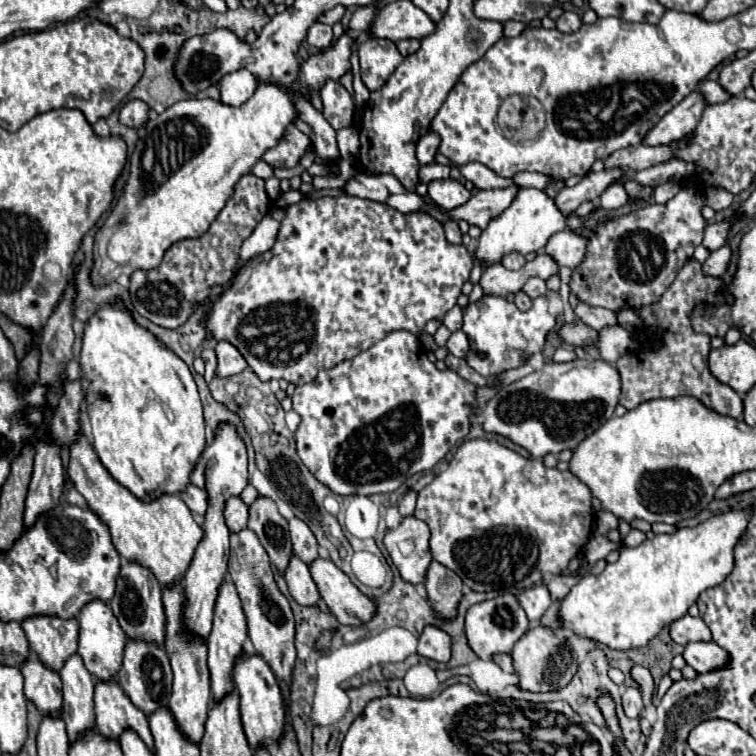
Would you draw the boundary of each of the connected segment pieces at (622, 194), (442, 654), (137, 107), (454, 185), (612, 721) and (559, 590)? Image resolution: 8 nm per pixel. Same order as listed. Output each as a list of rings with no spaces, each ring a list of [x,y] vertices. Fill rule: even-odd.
[[[619,183],[611,185],[609,189],[605,189],[603,195],[599,197],[599,203],[601,203],[603,209],[619,209],[619,207],[623,207],[627,201],[629,201],[629,195],[627,195],[627,191],[623,189],[623,185],[619,185]]]
[[[427,627],[421,633],[417,653],[431,661],[447,663],[451,657],[451,637],[445,631],[441,631],[439,627]]]
[[[133,99],[133,101],[127,101],[123,107],[121,107],[121,111],[119,111],[119,121],[123,123],[123,125],[127,125],[127,127],[141,127],[143,125],[143,121],[147,119],[147,111],[149,111],[149,107],[147,107],[147,103],[143,103],[143,101],[139,101],[139,99]]]
[[[445,179],[443,183],[429,183],[429,195],[437,205],[445,209],[461,207],[471,197],[471,193],[459,181],[453,179]]]
[[[601,693],[599,707],[601,707],[603,715],[605,715],[605,721],[607,721],[609,729],[611,729],[611,733],[619,739],[621,737],[621,731],[619,731],[619,723],[617,723],[617,717],[615,717],[615,705],[613,705],[613,701],[611,701],[611,697],[607,693]]]
[[[565,573],[555,575],[555,577],[549,581],[549,585],[547,585],[549,591],[551,591],[551,597],[553,597],[555,601],[563,599],[579,579],[581,579],[581,575],[573,575],[573,573],[571,573],[571,575],[565,575]]]

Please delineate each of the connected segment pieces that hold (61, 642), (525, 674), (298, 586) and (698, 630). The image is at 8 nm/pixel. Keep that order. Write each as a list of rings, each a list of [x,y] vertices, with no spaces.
[[[35,617],[23,621],[21,627],[27,635],[31,651],[53,671],[59,671],[65,661],[77,653],[77,619],[63,621],[55,617]]]
[[[533,627],[529,629],[513,647],[511,657],[513,657],[513,667],[515,675],[519,677],[517,687],[533,693],[543,693],[543,691],[557,691],[565,687],[573,675],[577,673],[577,661],[571,657],[571,649],[561,643],[555,633],[547,627]]]
[[[297,555],[291,557],[291,563],[285,571],[285,581],[291,597],[299,605],[319,605],[321,595],[317,591],[317,585],[309,573],[309,567]]]
[[[685,615],[671,623],[671,639],[679,645],[687,645],[691,641],[713,641],[709,627],[701,617],[691,617]]]

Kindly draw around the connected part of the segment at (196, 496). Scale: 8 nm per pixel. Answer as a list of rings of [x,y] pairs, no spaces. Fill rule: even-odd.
[[[187,485],[187,489],[183,491],[183,501],[185,505],[191,509],[191,513],[201,521],[205,517],[205,511],[207,511],[207,505],[209,505],[209,499],[207,499],[207,493],[195,485]]]

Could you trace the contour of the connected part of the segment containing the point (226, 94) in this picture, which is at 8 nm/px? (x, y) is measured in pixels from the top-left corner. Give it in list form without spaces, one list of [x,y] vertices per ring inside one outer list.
[[[239,69],[231,75],[225,75],[219,81],[221,103],[225,105],[245,103],[255,93],[255,89],[257,89],[257,79],[247,69]]]

